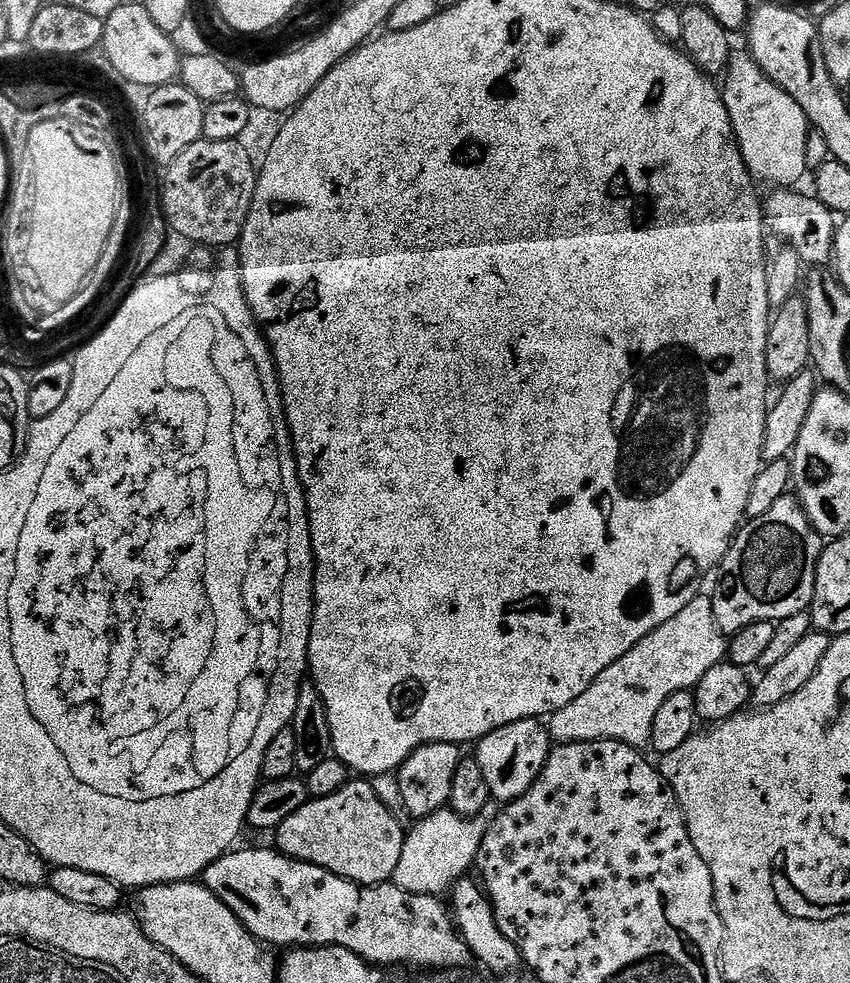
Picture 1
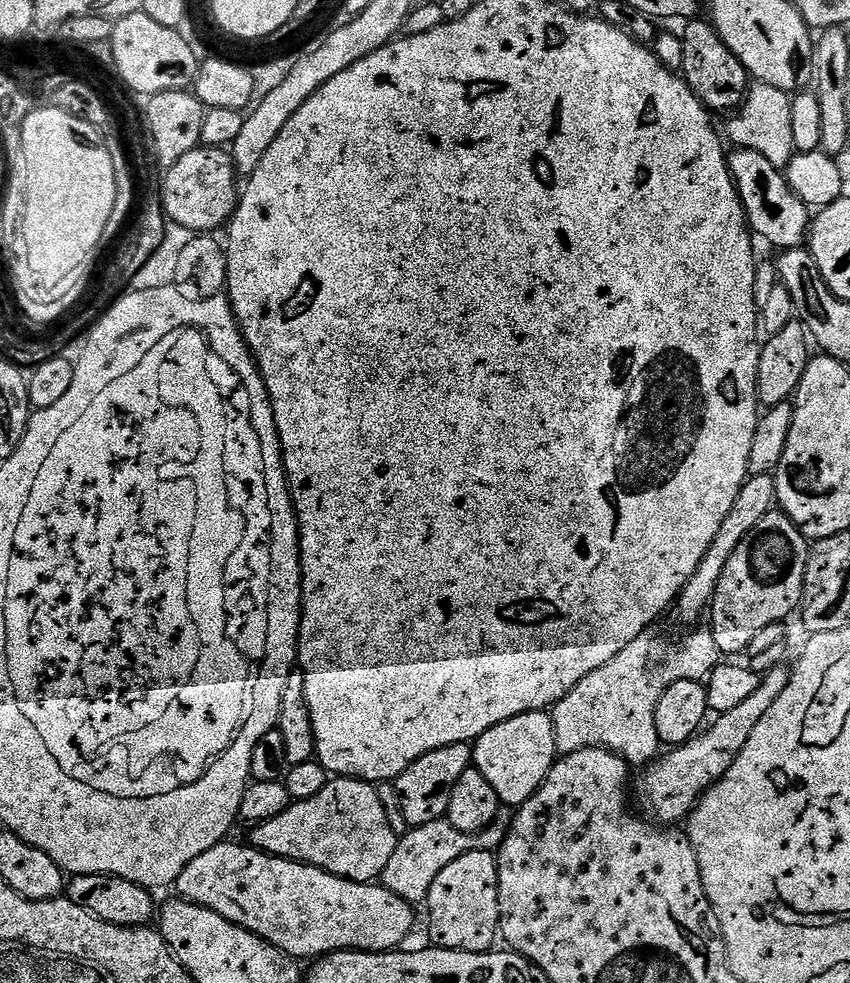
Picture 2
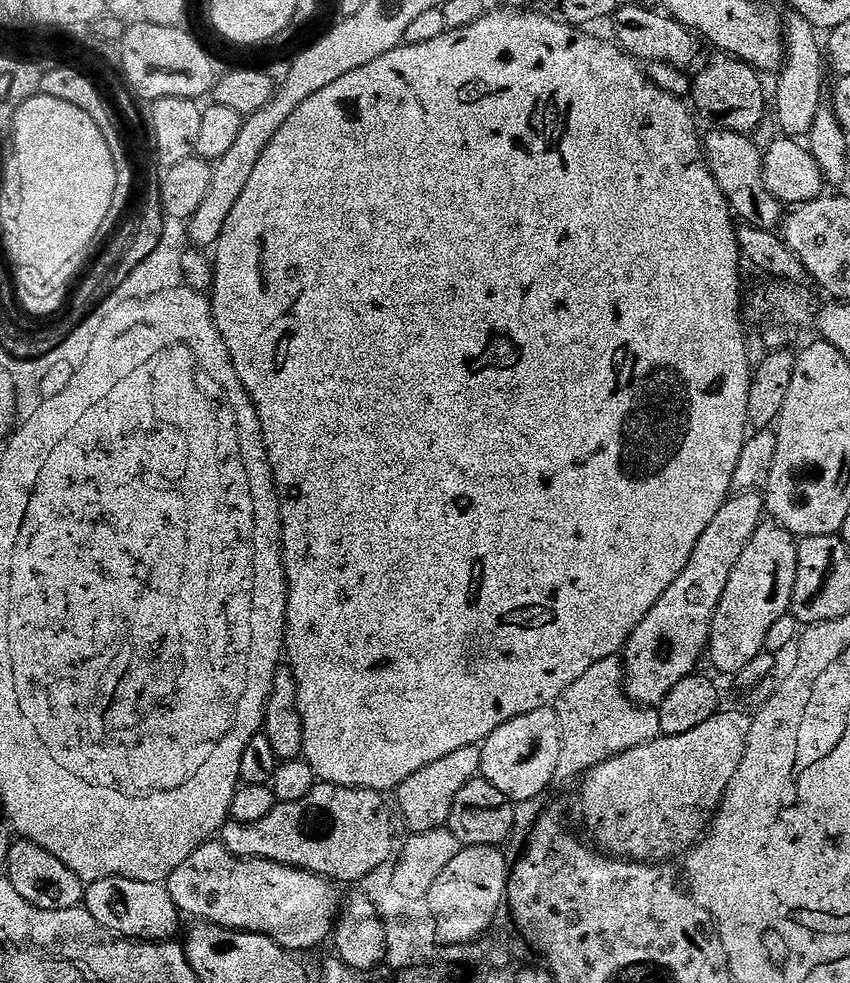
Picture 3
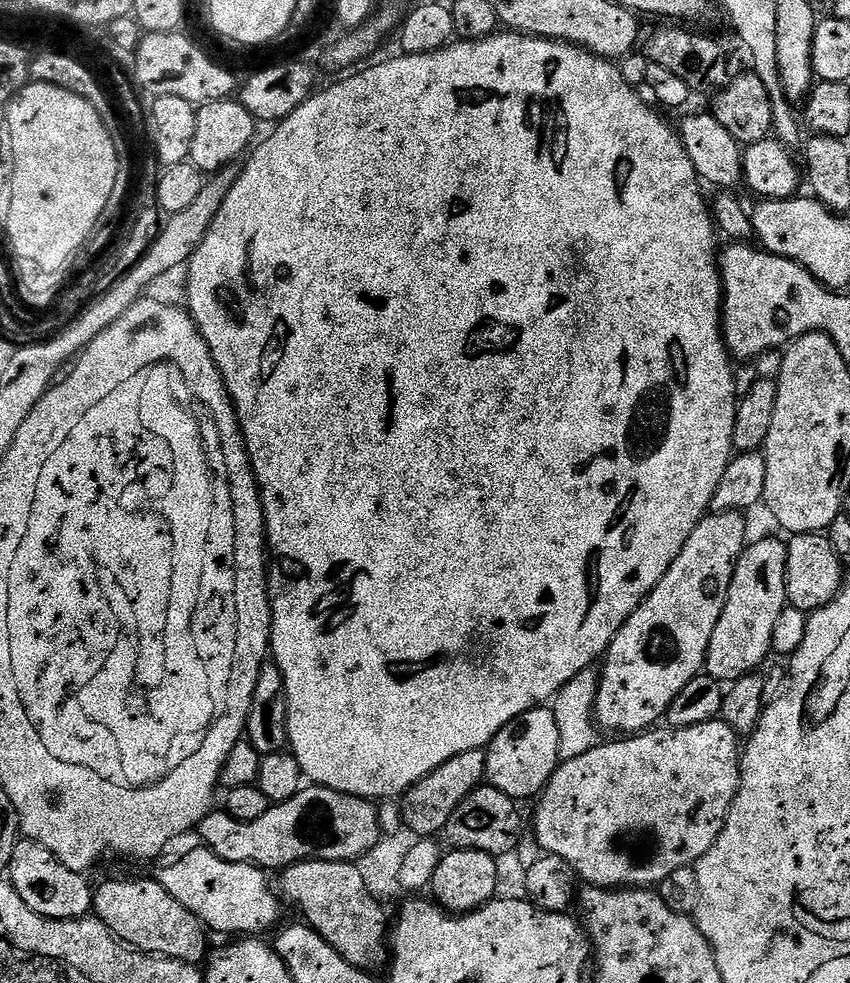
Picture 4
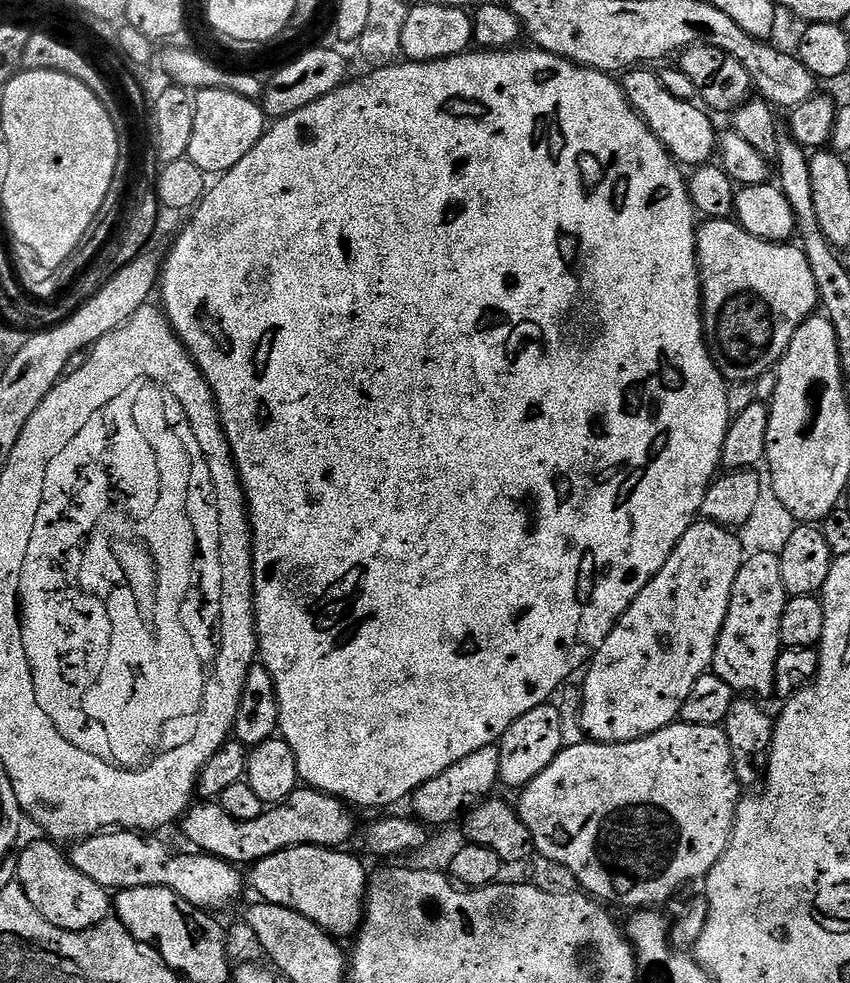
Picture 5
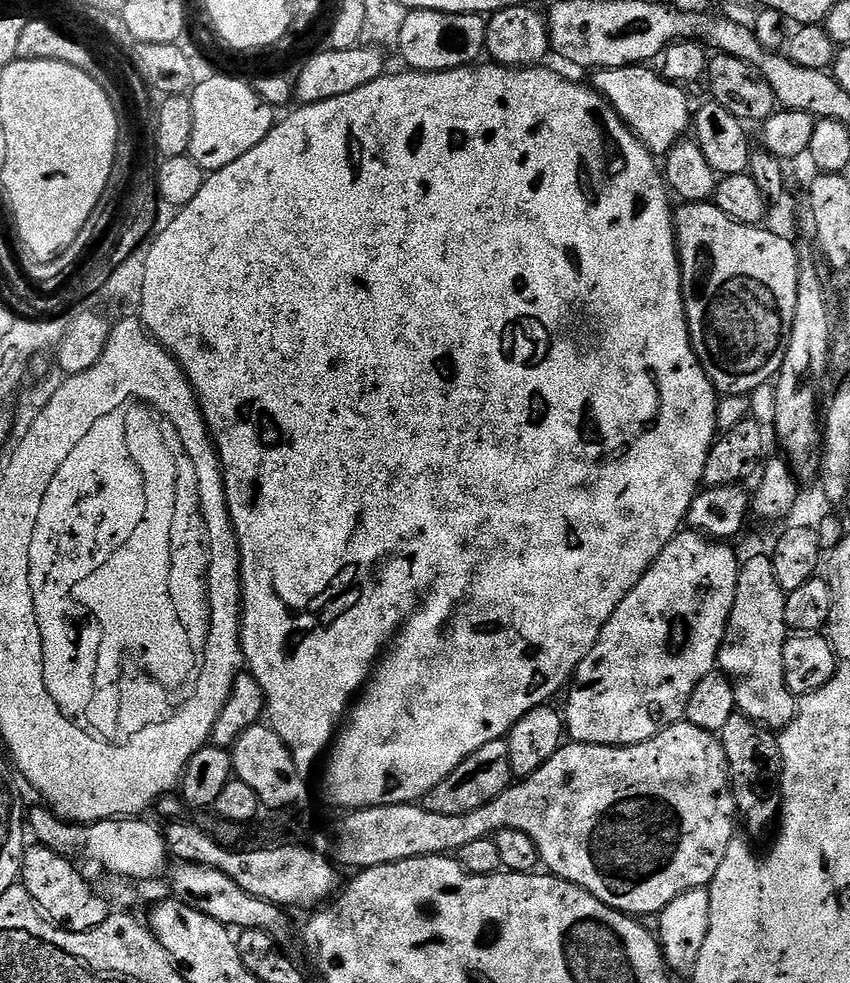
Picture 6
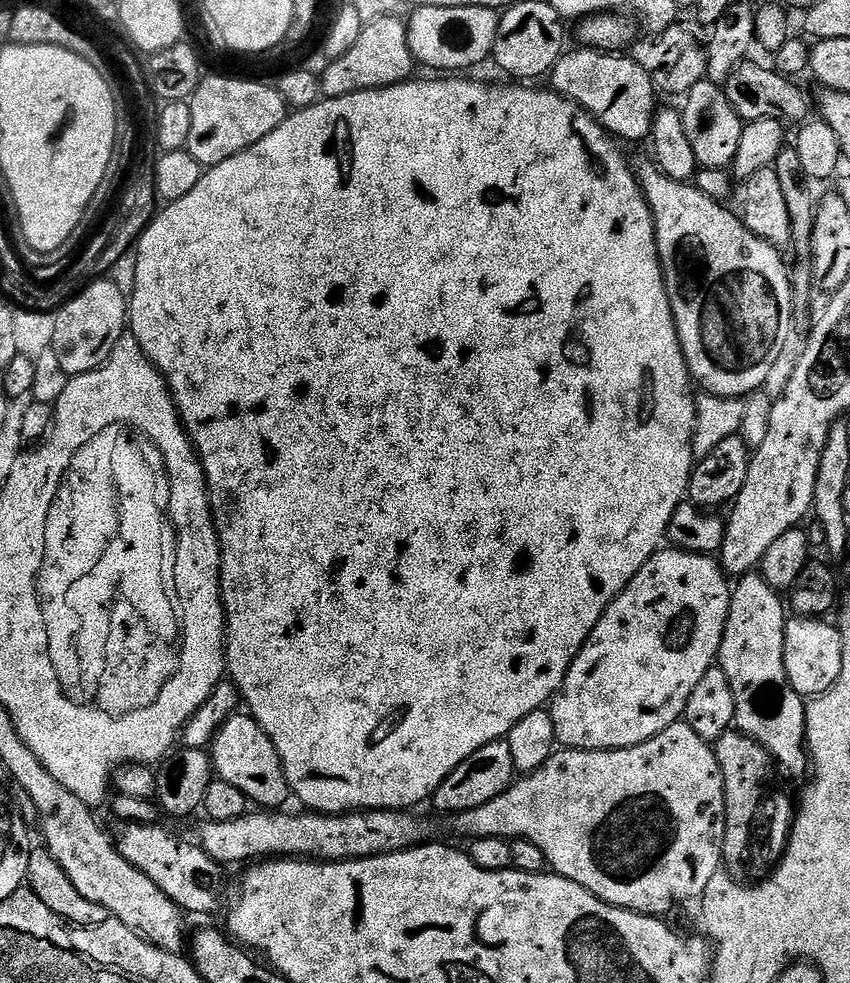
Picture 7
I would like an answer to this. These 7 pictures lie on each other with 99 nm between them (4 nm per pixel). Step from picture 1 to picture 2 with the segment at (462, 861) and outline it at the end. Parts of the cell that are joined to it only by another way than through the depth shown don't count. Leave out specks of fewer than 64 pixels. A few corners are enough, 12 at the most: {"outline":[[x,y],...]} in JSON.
{"outline":[[515,809],[474,835],[435,820],[406,832],[381,876],[385,888],[423,903],[454,859],[499,851]]}

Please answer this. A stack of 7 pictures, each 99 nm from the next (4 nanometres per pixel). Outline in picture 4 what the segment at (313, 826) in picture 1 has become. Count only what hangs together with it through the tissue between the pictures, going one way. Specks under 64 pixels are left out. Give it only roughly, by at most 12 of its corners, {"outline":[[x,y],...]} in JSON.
{"outline":[[305,786],[242,822],[213,810],[203,847],[283,870],[356,862],[382,837],[377,805]]}

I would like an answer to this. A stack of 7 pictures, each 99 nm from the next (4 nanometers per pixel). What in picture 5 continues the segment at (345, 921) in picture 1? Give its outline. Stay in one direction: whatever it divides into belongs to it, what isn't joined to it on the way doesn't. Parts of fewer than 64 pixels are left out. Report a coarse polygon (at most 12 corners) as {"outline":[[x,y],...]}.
{"outline":[[139,832],[73,843],[75,868],[109,890],[169,888],[195,908],[234,903],[237,865],[171,856]]}

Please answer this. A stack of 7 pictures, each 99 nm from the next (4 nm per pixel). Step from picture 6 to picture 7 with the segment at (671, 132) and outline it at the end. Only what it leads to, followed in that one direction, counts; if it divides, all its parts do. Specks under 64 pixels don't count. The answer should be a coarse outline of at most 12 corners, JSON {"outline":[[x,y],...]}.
{"outline":[[628,54],[560,57],[551,91],[613,137],[647,141],[658,92]]}

